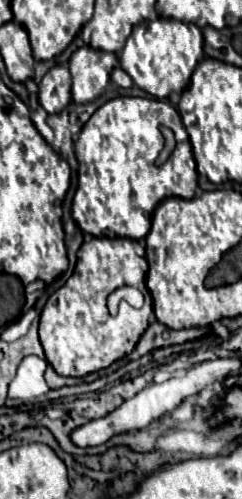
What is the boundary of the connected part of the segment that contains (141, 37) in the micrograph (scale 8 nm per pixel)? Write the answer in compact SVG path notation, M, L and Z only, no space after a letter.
M157 18L153 22L145 20L141 24L137 24L131 32L131 36L125 42L125 48L121 52L121 68L133 78L133 82L143 88L145 92L149 92L155 98L167 98L171 92L183 92L189 84L189 78L195 70L195 66L203 60L203 34L195 24L183 24L179 20L171 20L171 18Z

